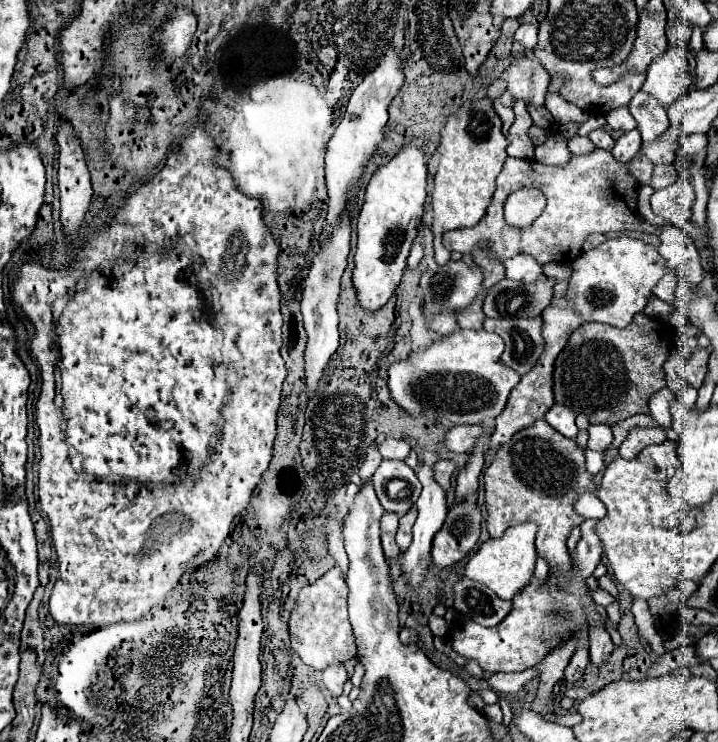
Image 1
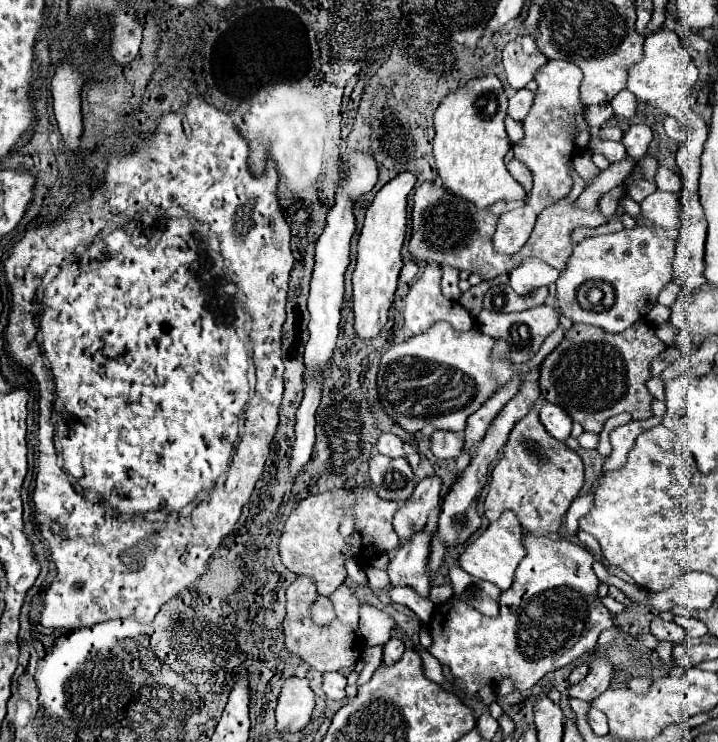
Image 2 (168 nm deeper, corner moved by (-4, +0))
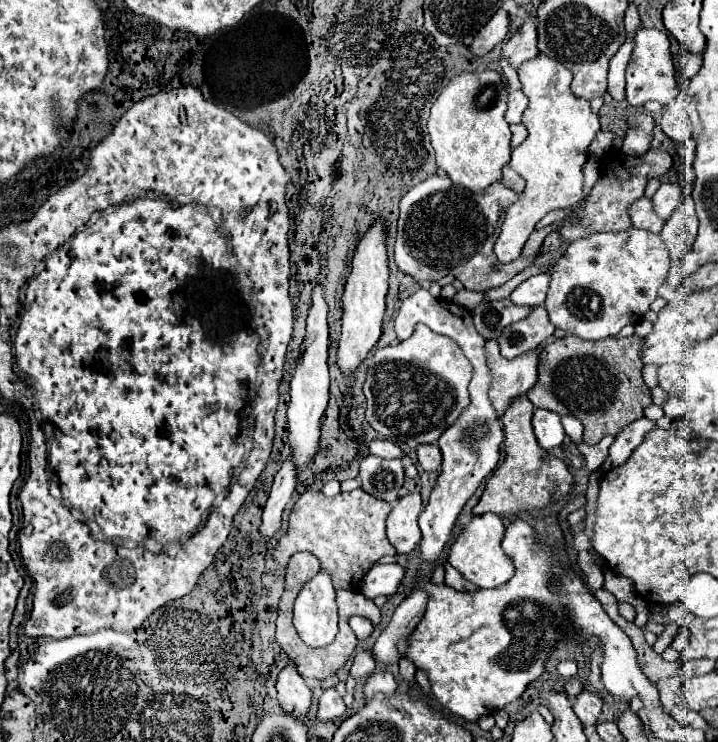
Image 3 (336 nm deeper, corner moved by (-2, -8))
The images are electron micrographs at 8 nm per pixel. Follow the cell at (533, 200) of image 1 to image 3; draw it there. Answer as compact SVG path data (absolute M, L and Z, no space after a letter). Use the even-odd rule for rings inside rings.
M537 55L531 63L519 67L523 93L529 97L529 107L523 115L523 125L529 137L511 149L509 165L527 181L523 199L505 213L501 235L495 241L495 255L501 263L511 263L521 255L521 249L535 225L553 209L569 209L583 197L581 167L587 161L587 147L599 131L599 117L591 113L589 101L577 99L571 93L573 75L561 63Z

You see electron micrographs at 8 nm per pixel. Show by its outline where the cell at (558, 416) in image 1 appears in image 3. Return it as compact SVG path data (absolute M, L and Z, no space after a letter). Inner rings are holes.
M535 409L533 413L533 429L535 429L535 437L537 437L537 443L551 451L559 445L563 445L563 439L565 439L565 431L563 431L563 425L561 425L561 417L553 411L547 411L547 409Z

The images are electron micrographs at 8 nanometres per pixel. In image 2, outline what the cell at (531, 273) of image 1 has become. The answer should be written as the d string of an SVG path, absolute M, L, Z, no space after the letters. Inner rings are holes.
M525 259L517 269L513 269L509 273L509 279L511 279L509 285L519 295L527 295L543 285L547 287L547 285L555 283L557 277L559 277L559 271L549 267L547 263L543 263L539 259Z

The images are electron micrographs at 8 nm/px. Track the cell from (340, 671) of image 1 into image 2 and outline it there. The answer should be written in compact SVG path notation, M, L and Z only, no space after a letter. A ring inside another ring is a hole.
M325 673L323 675L323 691L333 701L345 699L345 675L343 673Z

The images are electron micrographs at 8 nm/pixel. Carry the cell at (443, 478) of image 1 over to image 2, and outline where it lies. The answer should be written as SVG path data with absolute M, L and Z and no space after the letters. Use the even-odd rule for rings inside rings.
M437 475L423 479L413 489L413 495L397 509L393 517L393 529L403 541L427 525L429 513L439 507L439 491L441 479Z

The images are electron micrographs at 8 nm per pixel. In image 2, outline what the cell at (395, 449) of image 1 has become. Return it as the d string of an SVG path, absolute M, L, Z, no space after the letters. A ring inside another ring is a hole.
M383 433L379 439L377 439L377 445L375 449L387 457L405 457L405 445L403 441L393 435L393 433Z

